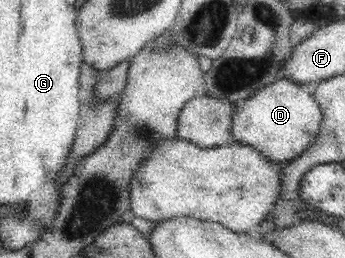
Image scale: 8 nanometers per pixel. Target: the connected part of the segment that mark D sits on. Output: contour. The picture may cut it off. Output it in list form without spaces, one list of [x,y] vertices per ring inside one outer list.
[[[280,77],[274,83],[256,90],[252,98],[237,104],[232,134],[236,141],[254,147],[260,154],[278,163],[288,163],[310,149],[322,127],[322,121],[323,110],[306,84]]]

